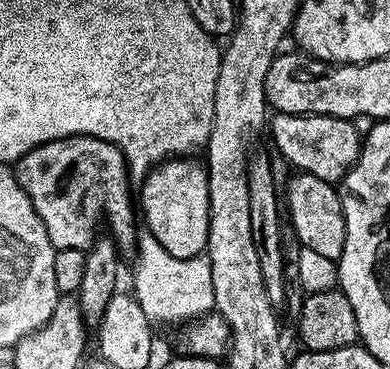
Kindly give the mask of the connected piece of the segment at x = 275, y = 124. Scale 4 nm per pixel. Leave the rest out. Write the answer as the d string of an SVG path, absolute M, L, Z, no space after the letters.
M279 115L269 120L268 132L274 138L274 147L299 172L315 175L325 183L337 184L350 166L358 160L360 136L351 120L331 115Z

